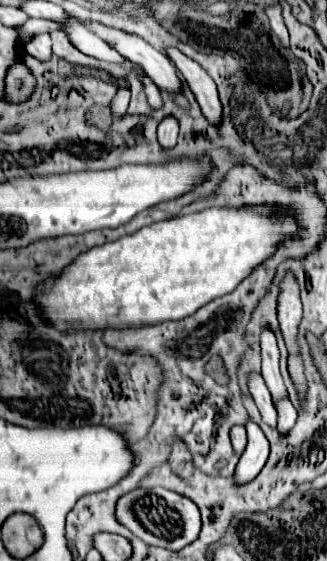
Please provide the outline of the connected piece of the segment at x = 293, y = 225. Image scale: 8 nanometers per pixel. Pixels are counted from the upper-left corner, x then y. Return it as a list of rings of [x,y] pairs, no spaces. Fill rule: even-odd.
[[[255,204],[239,208],[207,208],[203,212],[153,222],[131,236],[97,246],[81,254],[61,276],[47,280],[41,288],[41,308],[57,328],[81,324],[81,328],[129,328],[181,320],[215,298],[233,292],[259,264],[267,262],[285,240],[301,236],[301,224],[293,208],[279,204]]]

